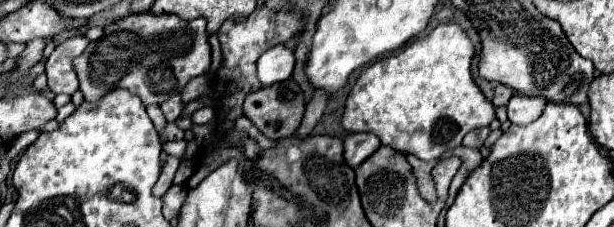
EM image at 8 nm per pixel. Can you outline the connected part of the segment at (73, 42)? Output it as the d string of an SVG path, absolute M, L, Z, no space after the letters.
M85 35L69 37L61 45L57 45L55 51L49 55L45 73L49 79L49 89L53 93L73 95L79 89L77 75L73 71L73 59L75 55L81 55L85 45L89 45L89 39Z

